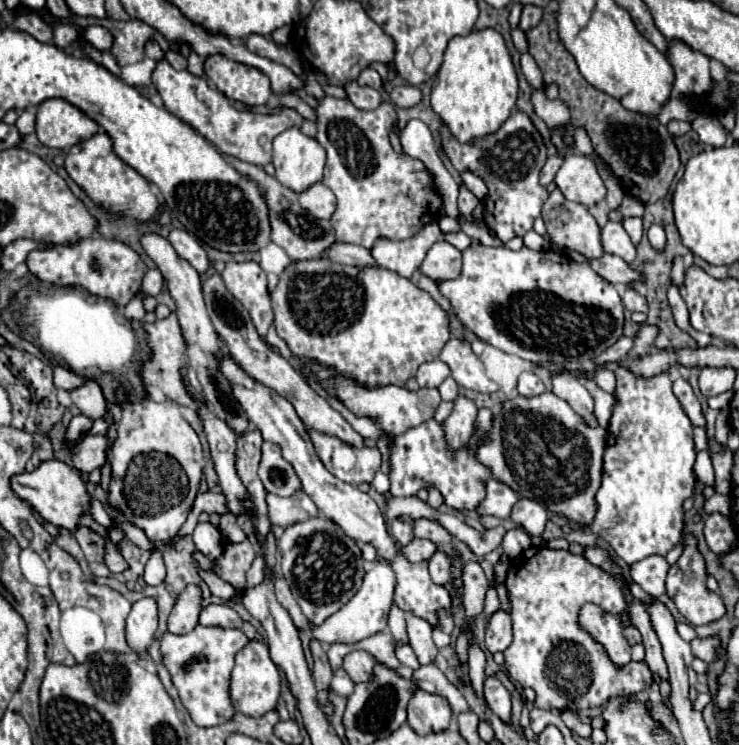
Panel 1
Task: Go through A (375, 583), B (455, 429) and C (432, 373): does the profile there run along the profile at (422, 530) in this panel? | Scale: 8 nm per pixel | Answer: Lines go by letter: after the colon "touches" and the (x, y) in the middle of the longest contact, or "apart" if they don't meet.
A: apart
B: apart
C: apart

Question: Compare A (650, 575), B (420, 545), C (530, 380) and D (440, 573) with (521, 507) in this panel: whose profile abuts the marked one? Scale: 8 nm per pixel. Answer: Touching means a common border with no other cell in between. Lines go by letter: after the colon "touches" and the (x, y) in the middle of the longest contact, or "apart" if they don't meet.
A: apart
B: apart
C: apart
D: apart

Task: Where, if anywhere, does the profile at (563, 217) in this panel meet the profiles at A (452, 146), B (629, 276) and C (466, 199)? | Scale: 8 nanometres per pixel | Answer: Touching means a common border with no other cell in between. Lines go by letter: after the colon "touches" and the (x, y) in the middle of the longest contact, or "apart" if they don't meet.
A: touches (543, 205)
B: touches (597, 258)
C: apart

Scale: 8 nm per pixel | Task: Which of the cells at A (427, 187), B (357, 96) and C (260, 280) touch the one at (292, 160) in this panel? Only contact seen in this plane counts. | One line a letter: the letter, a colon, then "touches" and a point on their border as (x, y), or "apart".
A: touches (326, 155)
B: apart
C: apart

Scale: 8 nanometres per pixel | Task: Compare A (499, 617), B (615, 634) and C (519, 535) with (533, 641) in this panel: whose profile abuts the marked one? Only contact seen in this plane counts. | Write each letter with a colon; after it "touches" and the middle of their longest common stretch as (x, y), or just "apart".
A: touches (512, 632)
B: touches (591, 635)
C: touches (520, 554)

